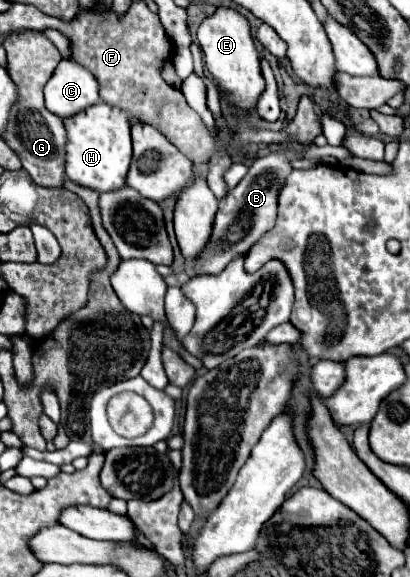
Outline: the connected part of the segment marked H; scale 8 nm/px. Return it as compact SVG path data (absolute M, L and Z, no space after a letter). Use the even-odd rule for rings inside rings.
M97 102L83 114L77 114L65 122L67 128L67 178L79 186L103 192L121 190L131 164L131 136L129 136L129 116L127 112L113 108L105 102Z

